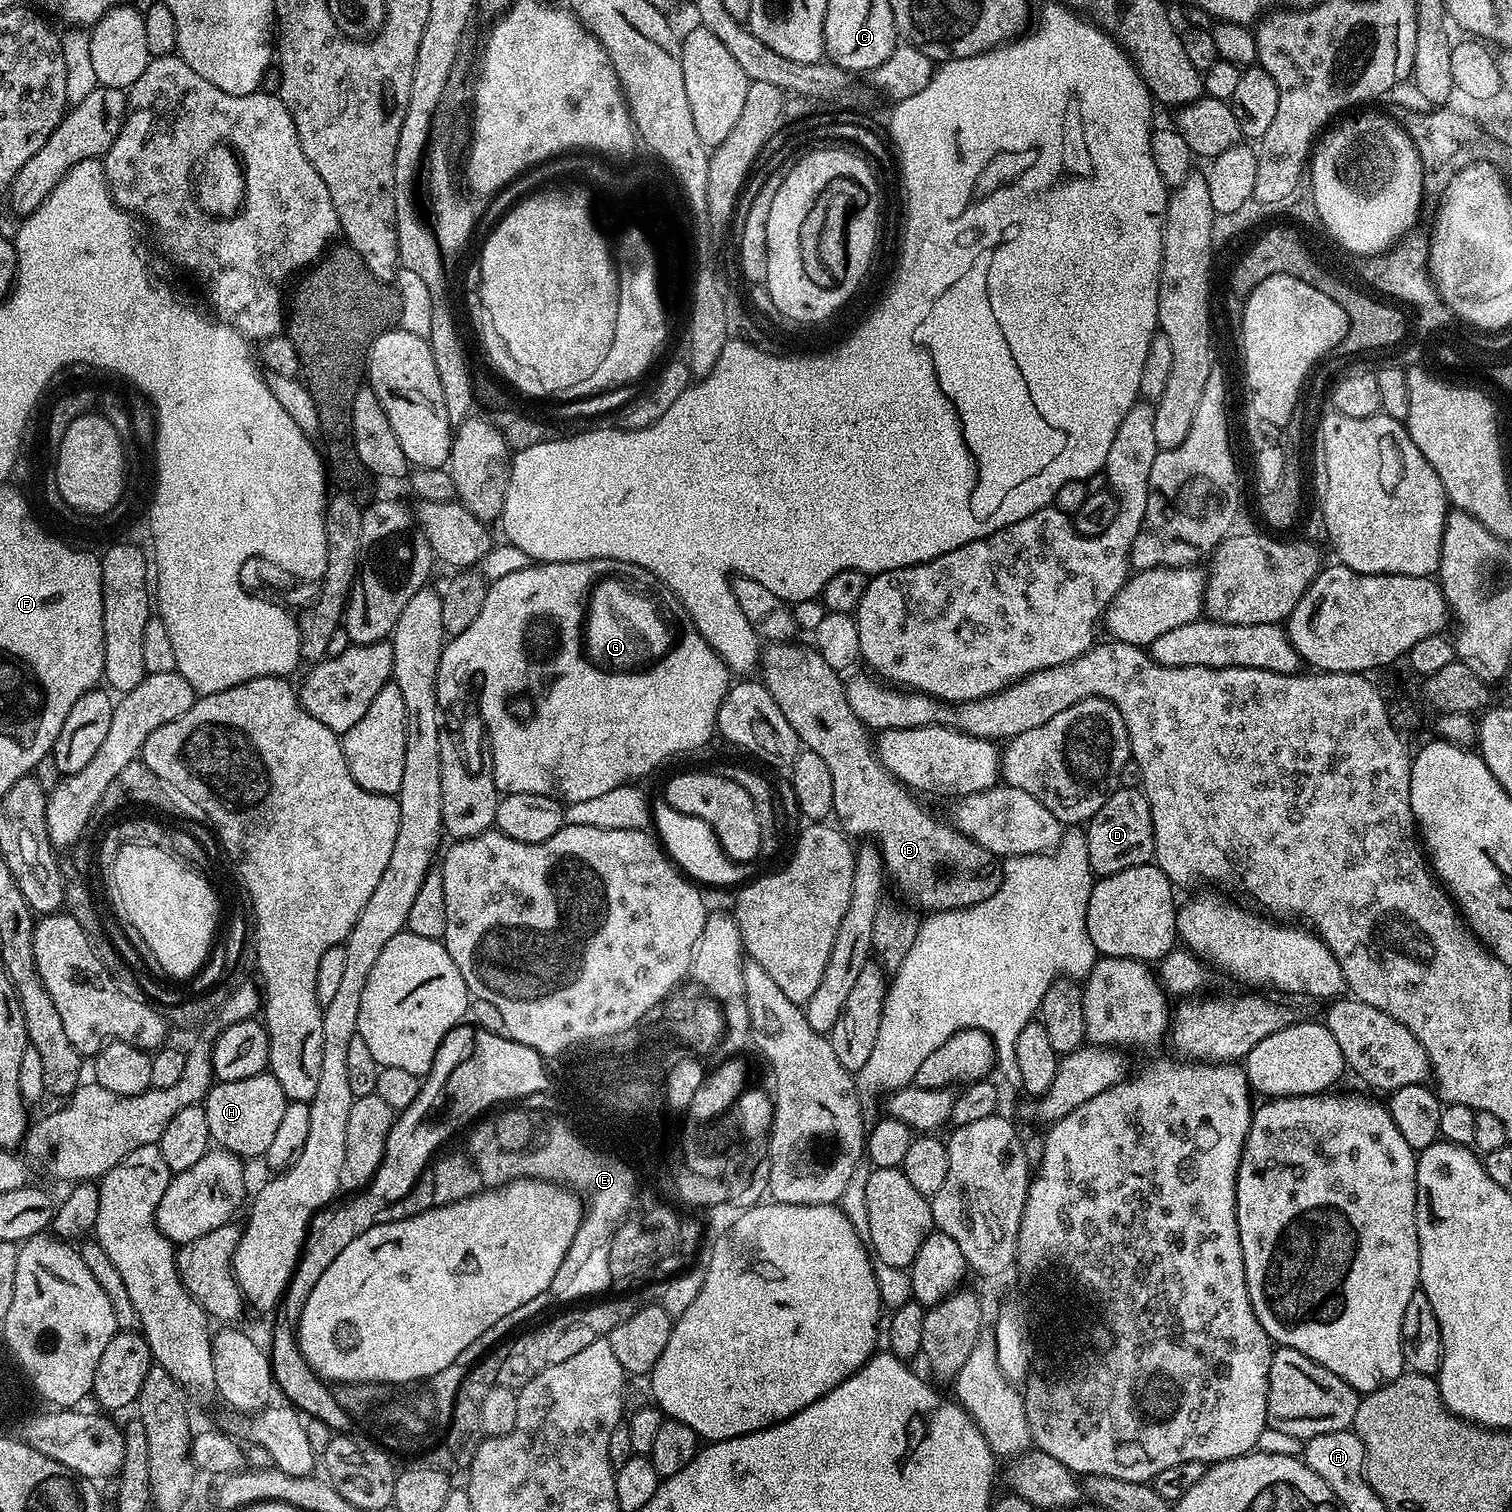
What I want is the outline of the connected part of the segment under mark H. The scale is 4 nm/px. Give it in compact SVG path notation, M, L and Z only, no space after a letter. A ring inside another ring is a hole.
M267 1070L254 1074L254 1078L238 1078L238 1082L213 1083L202 1101L212 1144L241 1158L263 1158L266 1150L270 1150L270 1142L282 1122L282 1113L288 1103L288 1095Z

